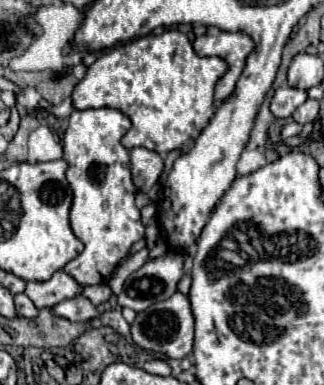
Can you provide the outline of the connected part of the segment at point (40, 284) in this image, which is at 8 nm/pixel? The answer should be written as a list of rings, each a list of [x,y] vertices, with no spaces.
[[[56,271],[48,281],[28,281],[24,293],[32,299],[32,303],[38,309],[42,309],[42,307],[54,307],[60,301],[80,295],[82,285],[66,271]]]

